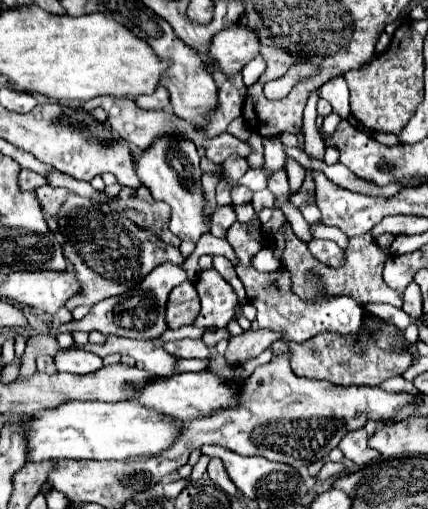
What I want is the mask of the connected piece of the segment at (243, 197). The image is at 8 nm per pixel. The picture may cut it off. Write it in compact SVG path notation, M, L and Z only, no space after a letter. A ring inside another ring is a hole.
M234 185L231 188L231 198L235 206L251 203L253 192L244 185Z

